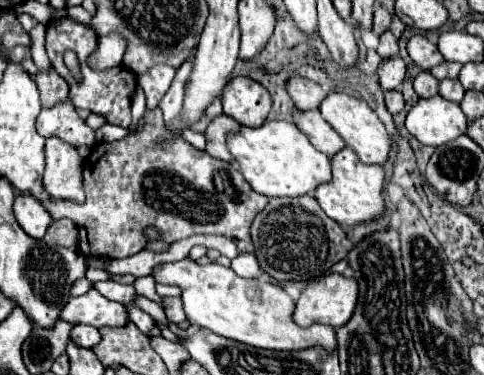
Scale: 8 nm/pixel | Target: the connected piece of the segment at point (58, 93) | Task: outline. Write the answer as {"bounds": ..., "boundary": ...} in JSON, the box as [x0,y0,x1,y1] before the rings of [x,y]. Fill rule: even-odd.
{"bounds":[36,68,68,106],"boundary":[[[54,68],[48,70],[40,70],[36,74],[36,84],[40,90],[40,98],[42,98],[42,106],[54,106],[56,102],[64,100],[68,94],[68,84],[62,76],[58,76],[58,72],[54,72]]]}

